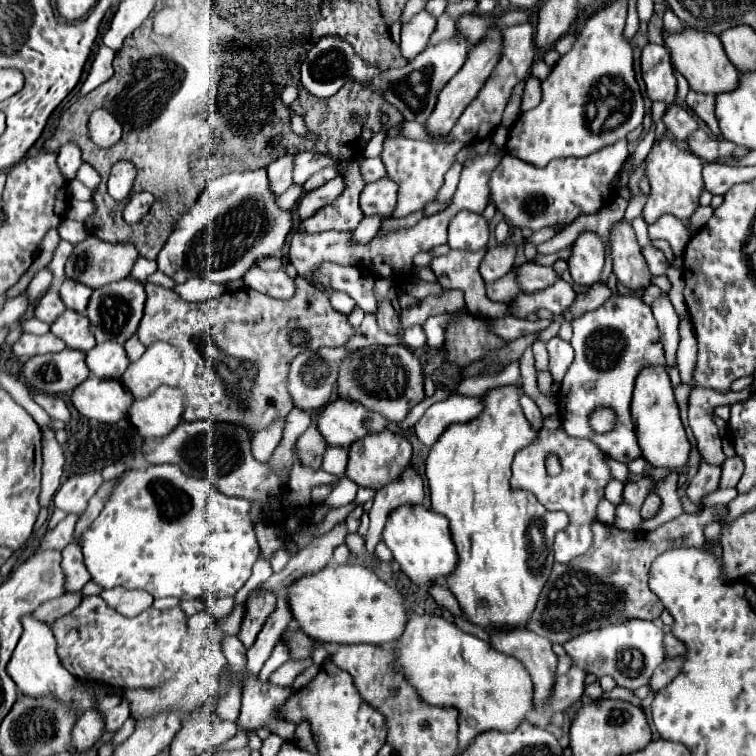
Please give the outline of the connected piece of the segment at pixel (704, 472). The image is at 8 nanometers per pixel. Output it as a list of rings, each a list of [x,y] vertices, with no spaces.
[[[702,461],[698,467],[698,473],[690,479],[690,483],[686,487],[686,495],[692,503],[700,505],[702,497],[706,497],[708,493],[718,489],[718,483],[720,483],[720,467],[708,465]]]

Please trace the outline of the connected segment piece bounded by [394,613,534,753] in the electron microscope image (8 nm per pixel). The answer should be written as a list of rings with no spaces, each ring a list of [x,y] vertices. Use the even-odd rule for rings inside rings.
[[[410,613],[406,631],[394,649],[396,667],[408,673],[408,681],[416,687],[422,701],[458,709],[458,753],[466,751],[480,733],[510,733],[526,721],[526,713],[534,707],[532,679],[524,673],[524,665],[438,615]]]

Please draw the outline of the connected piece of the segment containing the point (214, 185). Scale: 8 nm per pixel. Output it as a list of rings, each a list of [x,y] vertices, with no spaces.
[[[266,169],[248,173],[228,173],[212,179],[196,205],[180,217],[176,231],[156,257],[158,271],[184,283],[190,277],[204,277],[212,283],[228,283],[244,273],[266,255],[280,255],[286,235],[292,227],[292,213],[280,211],[268,189]]]

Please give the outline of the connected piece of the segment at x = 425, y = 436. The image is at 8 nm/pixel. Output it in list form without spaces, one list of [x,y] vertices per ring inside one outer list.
[[[452,395],[442,403],[434,403],[414,425],[414,433],[426,447],[432,447],[450,423],[466,423],[478,417],[482,407],[480,397]]]

